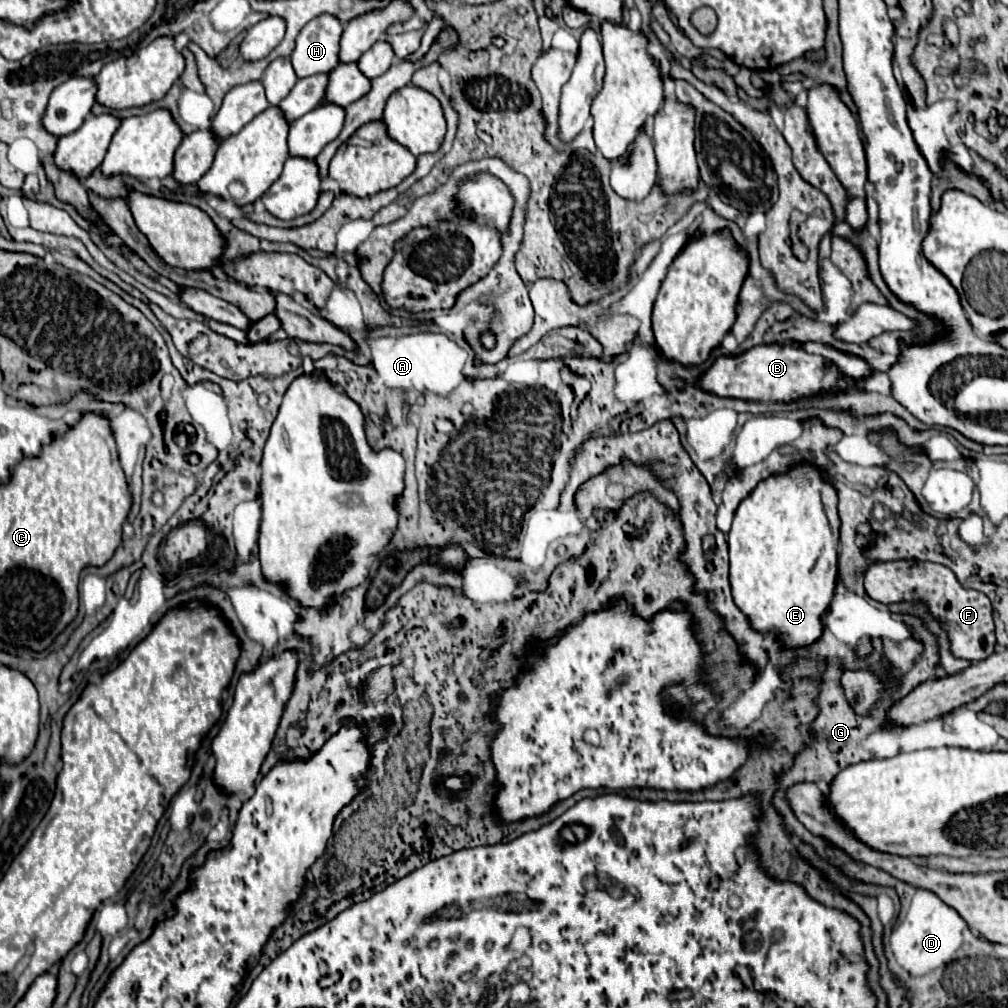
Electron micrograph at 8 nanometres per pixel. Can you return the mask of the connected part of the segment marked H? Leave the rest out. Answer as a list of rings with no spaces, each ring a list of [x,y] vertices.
[[[322,13],[312,19],[298,35],[296,49],[290,55],[292,67],[298,77],[308,77],[316,73],[330,73],[338,63],[340,39],[344,33],[344,23],[330,13]]]

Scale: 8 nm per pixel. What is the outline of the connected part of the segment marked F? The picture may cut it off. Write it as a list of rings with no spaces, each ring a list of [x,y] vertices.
[[[890,561],[890,563],[876,563],[868,567],[864,577],[866,593],[880,601],[880,603],[894,603],[894,601],[924,601],[930,611],[942,621],[942,625],[950,633],[952,653],[966,661],[984,661],[988,657],[986,647],[996,647],[996,637],[992,633],[992,605],[988,597],[980,591],[966,589],[956,581],[956,575],[938,563],[928,561]]]

